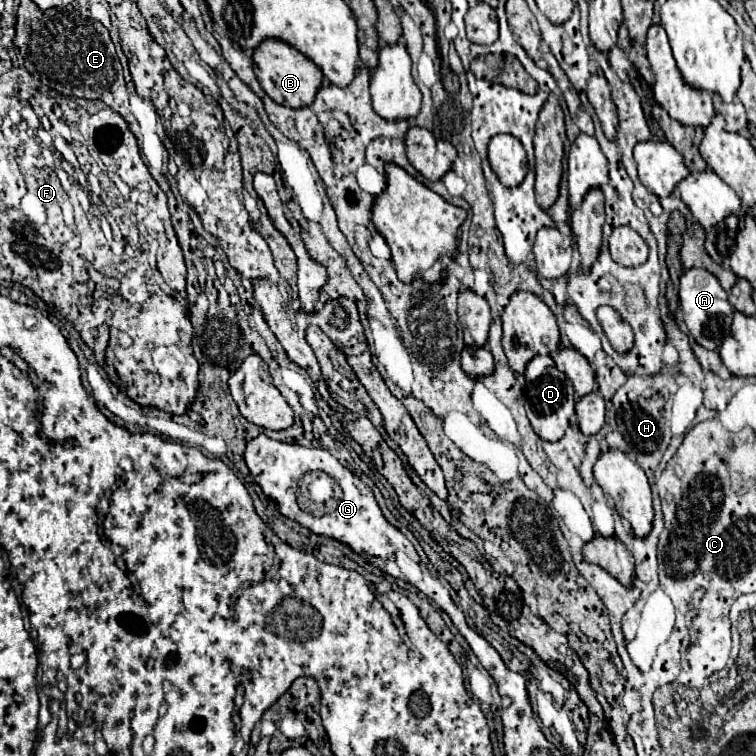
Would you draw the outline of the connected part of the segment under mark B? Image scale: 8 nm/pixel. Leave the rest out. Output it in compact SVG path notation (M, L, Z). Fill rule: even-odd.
M276 38L262 40L256 46L252 58L254 58L254 74L260 82L260 86L278 104L292 106L292 108L310 104L314 100L318 88L322 86L322 78L324 78L322 70L310 58L306 58L300 50L296 50L294 46L290 46L282 40L276 40Z

